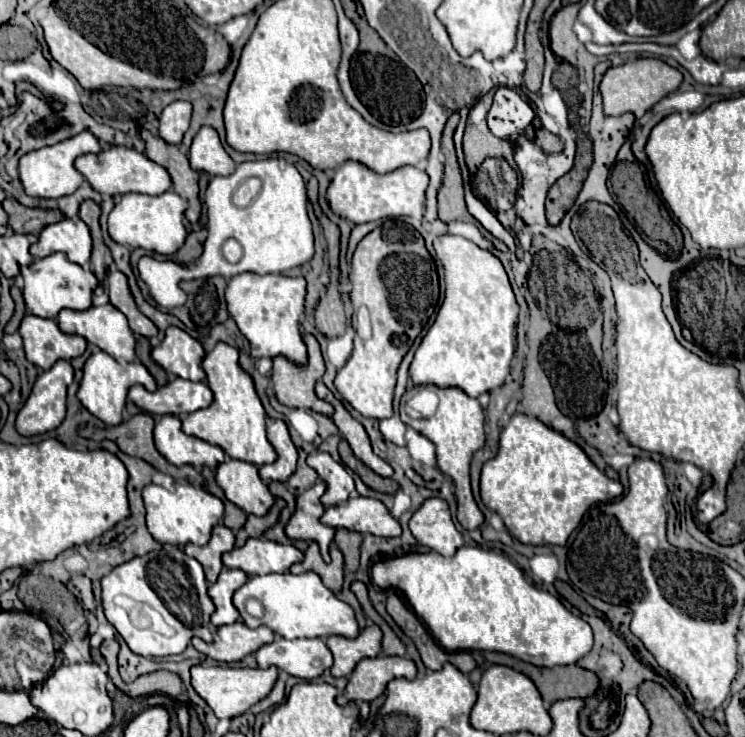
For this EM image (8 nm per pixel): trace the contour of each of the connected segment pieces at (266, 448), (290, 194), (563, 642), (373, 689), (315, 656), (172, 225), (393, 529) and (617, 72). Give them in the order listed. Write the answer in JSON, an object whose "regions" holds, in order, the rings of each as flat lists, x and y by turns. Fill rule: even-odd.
{"regions":[[[218,342,216,348,204,356,202,368,206,372,208,386,214,392,214,402,204,410,188,414,182,420,182,430,190,436,198,436,200,440,220,446,230,458,256,466,274,462,276,452,266,438,266,412,254,390,252,376,238,366,238,350,224,342]],[[266,158,266,160,258,160,258,162,238,164,238,168,232,176,214,176,210,180,206,194,204,194,204,202,206,202,206,210,208,210,208,238,204,242,202,256,194,264,178,266,172,260,160,262,160,260,154,260,152,256,140,258,138,276,148,286,150,298,154,302,168,304,168,298,172,298,172,294,178,294,178,300,180,300,180,292,176,292,176,290,180,290,178,288,180,280,196,280,196,278,212,278,212,276,222,276,222,278,230,280,232,276,242,274,242,272,254,272,254,274,272,274,274,272,274,274,278,274,278,272,292,270,296,266,304,266,314,258,314,234,312,234,312,222,308,218,306,184,294,164,282,162,282,158],[250,176,256,176,262,180,262,190,250,206,238,208,238,206,234,206,232,196,234,196,236,188,240,186,240,182]],[[462,546,448,558,438,552,426,552,380,560,372,566,372,580,380,588,400,590,412,610,424,620,436,642,448,652,504,652,534,666,554,668,576,664,592,648,590,624,568,612,550,592,540,592,532,586,518,566,494,549]],[[400,656,364,658,350,674,346,690,338,696,338,704,346,704,350,700,372,702,386,690,386,684,394,678,414,680,416,664,412,660,400,658]],[[276,638,256,652,258,668,276,666,290,676,302,680,318,678,332,666,332,652,322,638]],[[168,190,160,196,148,194,124,194,120,202,112,208,108,216,108,234,114,242,130,246,130,248,144,248,156,254,170,256,174,254,186,240,186,226,184,226,184,212,188,204,180,198,174,190]],[[356,496,346,504,328,508,322,516,322,524,330,528,346,528,360,534,374,534,394,538,400,536,400,524,392,518,388,508,376,498]],[[638,58,628,64,614,66,604,74,600,84,600,92,604,98,604,112,608,116,620,116,624,112,632,112,640,114,638,118,642,118,648,110,652,110,656,102,660,102,666,94,674,92,680,84,682,84,682,74,676,68,656,58]]]}

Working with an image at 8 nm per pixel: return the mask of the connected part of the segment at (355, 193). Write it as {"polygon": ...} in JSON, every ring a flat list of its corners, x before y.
{"polygon":[[346,160,336,170,336,176,328,188,328,200,330,208,336,214,354,224,372,222,380,218,396,218,396,216,422,218,428,182,430,182,428,174,418,170,416,166,402,166,388,174,378,174,356,160]]}

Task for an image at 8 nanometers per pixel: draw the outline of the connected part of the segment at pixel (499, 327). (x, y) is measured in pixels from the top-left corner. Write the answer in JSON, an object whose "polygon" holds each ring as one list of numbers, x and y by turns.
{"polygon":[[452,234,436,238,434,248,446,270,446,300,438,310,434,326,426,332,414,354,414,360,410,364,410,378,414,386,434,384,438,388,460,388,468,396,478,398,482,392,490,392,502,386,510,374,510,362,516,344,518,302,514,298,506,270,494,254,478,248,474,242,462,236]]}

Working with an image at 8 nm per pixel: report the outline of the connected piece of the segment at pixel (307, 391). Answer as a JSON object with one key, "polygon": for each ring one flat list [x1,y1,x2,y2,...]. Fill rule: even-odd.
{"polygon":[[304,334,308,352,310,352,310,364,298,372,298,368,290,368,286,360,274,360,272,368,272,382,274,382,274,392,280,404,290,406,290,408,302,408,302,410,314,410,324,416,334,414,334,406,320,400,314,394,316,382,324,376,326,366,324,358,320,352,320,344,312,334]]}

